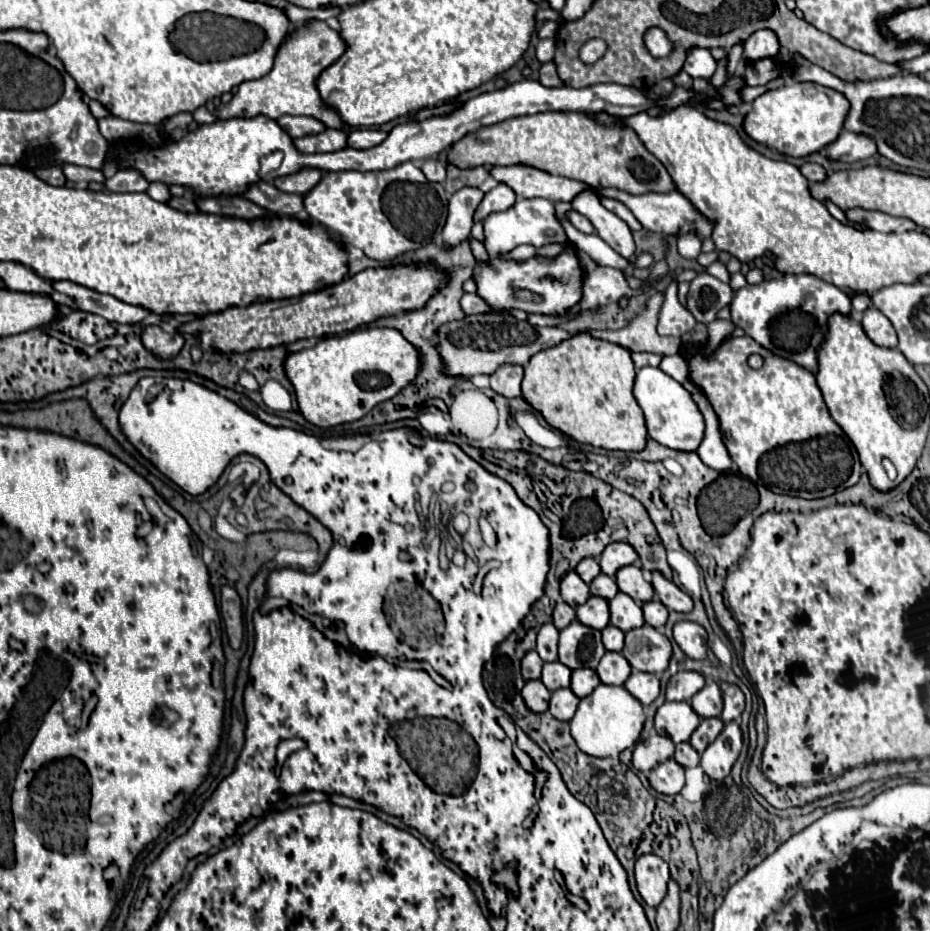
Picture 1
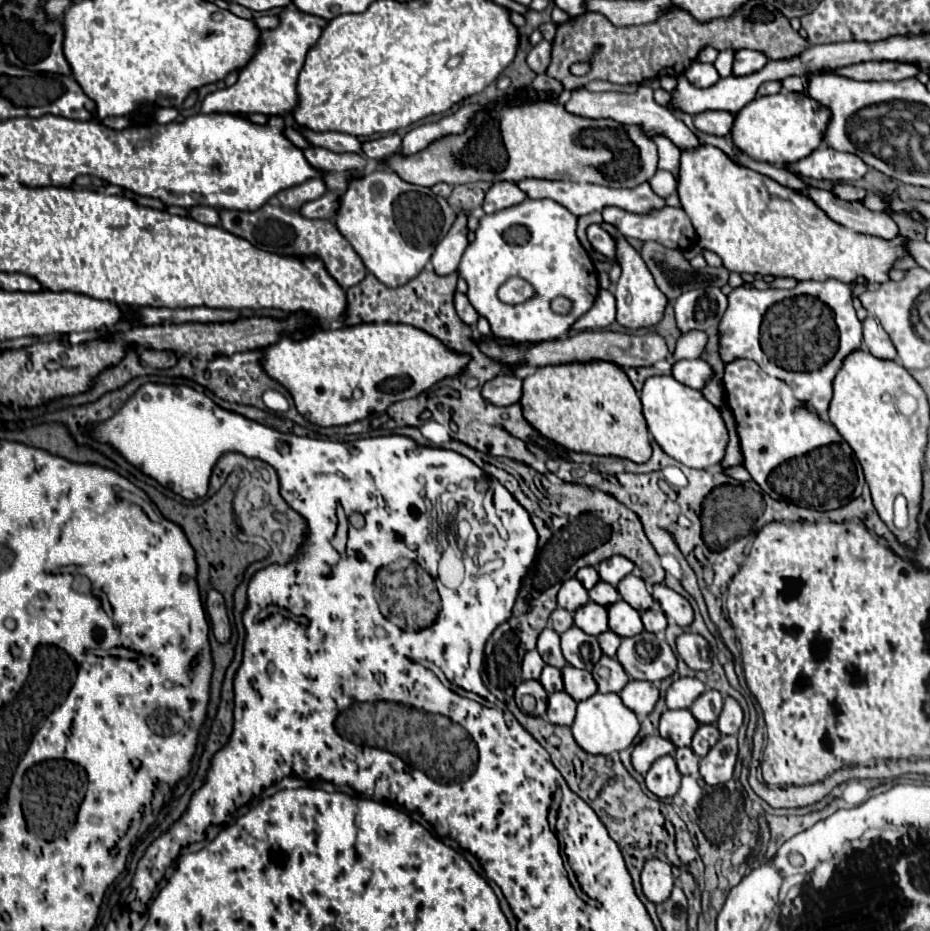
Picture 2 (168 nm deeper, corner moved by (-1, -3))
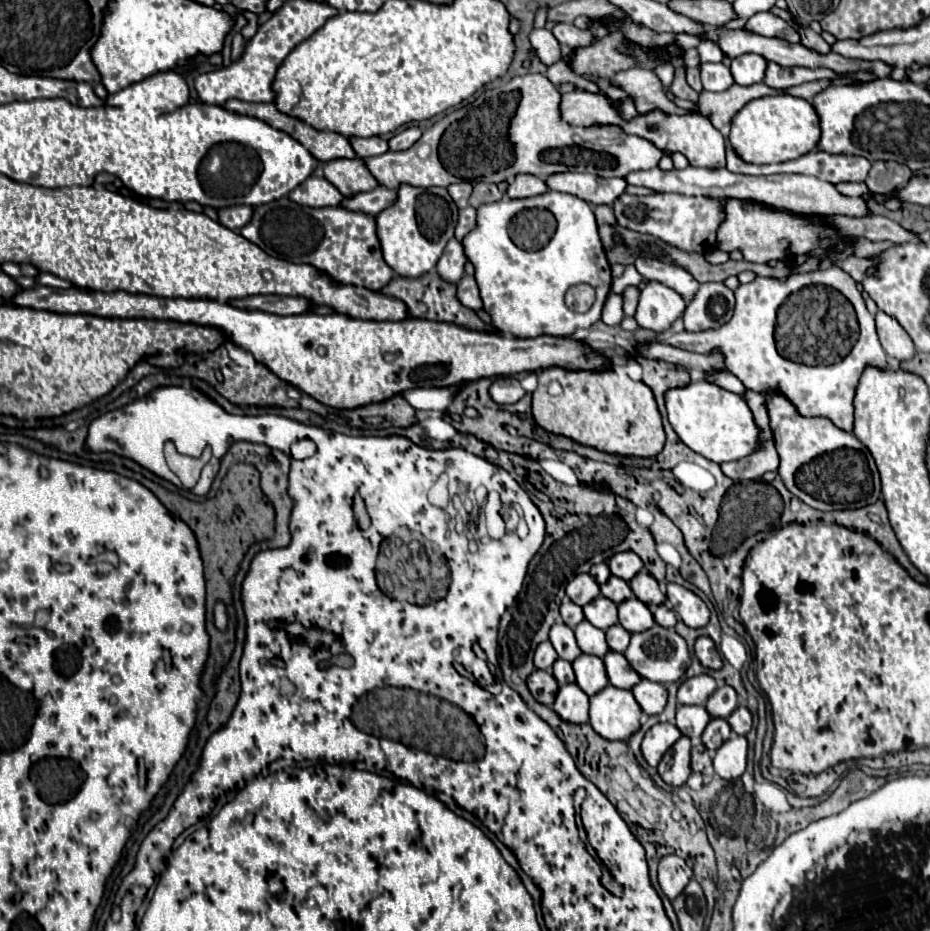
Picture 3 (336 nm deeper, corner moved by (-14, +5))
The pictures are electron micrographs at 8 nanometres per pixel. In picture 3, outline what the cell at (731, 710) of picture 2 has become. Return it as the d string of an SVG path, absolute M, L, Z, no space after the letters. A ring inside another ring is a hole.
M738 706L726 720L728 720L730 728L740 736L744 736L752 728L752 714L746 706Z

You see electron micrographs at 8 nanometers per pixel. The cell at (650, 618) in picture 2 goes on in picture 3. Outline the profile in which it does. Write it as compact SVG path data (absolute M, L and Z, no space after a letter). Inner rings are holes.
M664 604L654 610L654 620L656 620L656 624L660 624L664 628L676 626L676 614L668 606L664 606Z

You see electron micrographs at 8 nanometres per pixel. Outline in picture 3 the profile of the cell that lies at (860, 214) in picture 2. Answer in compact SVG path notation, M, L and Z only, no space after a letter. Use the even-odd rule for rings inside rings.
M656 166L652 170L644 170L644 172L630 172L624 180L634 186L646 186L654 192L676 192L676 194L706 196L706 198L716 198L716 200L728 200L728 198L754 200L760 204L772 204L772 206L780 206L780 208L786 208L792 212L802 212L802 214L818 214L818 216L832 216L832 214L866 216L868 214L866 202L862 198L842 196L836 192L836 188L830 182L822 182L814 176L804 176L804 174L746 176L746 174L734 174L726 168L710 170L710 168L688 166L684 170L676 170L676 168L662 170Z

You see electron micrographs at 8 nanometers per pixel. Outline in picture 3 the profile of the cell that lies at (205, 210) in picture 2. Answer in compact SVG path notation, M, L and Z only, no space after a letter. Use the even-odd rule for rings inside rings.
M230 206L230 208L218 210L218 220L222 226L238 232L252 220L252 212L254 212L254 208L250 208L250 206Z

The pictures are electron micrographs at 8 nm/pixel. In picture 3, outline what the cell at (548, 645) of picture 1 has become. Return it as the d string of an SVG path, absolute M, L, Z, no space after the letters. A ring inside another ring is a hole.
M556 622L552 628L550 628L550 642L554 646L554 650L558 652L558 656L562 660L568 660L568 662L574 662L582 650L578 648L576 644L576 638L574 638L574 632L572 628L568 628L564 622Z

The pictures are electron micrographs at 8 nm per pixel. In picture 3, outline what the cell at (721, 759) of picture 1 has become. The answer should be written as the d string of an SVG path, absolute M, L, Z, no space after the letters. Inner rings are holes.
M732 734L730 740L726 740L714 754L714 770L724 780L736 780L746 770L746 752L748 742L744 736Z

